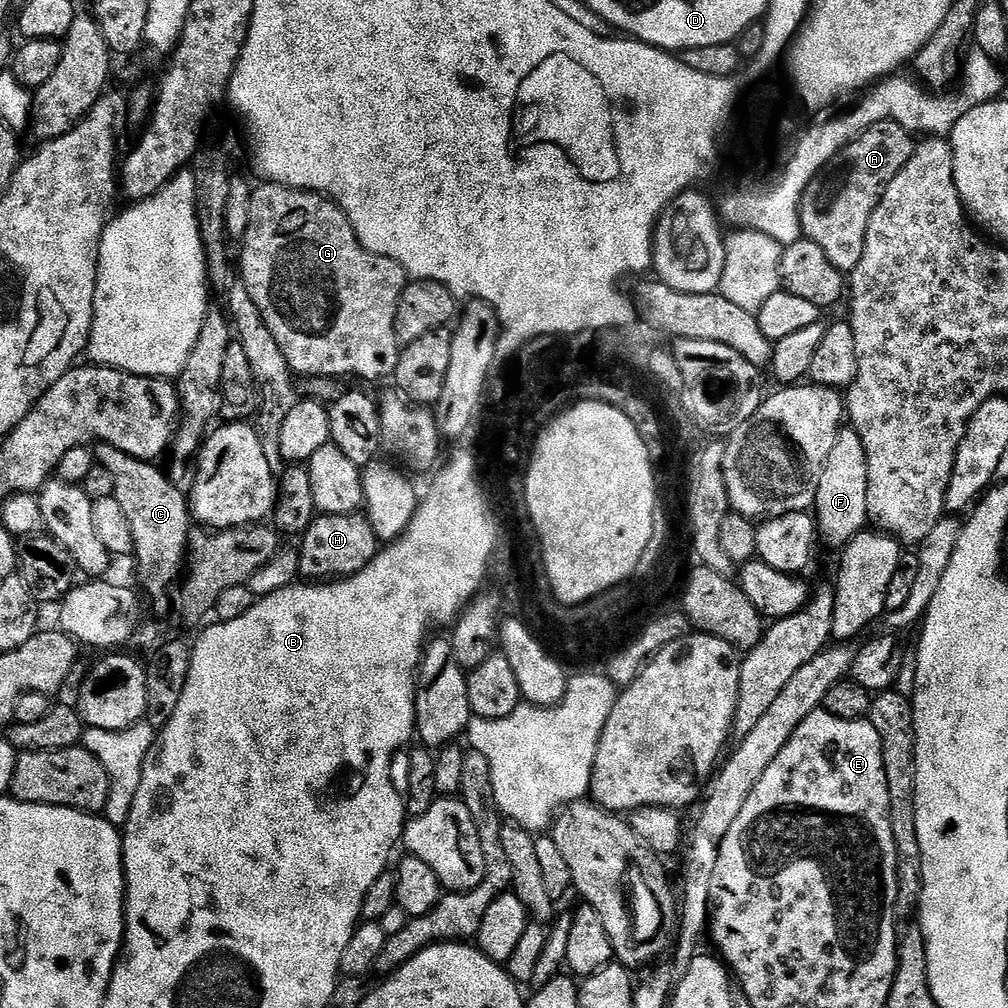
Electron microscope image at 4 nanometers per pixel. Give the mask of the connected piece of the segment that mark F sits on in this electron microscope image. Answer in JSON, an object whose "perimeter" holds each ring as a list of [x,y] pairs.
{"perimeter":[[[850,426],[841,427],[830,454],[826,454],[826,462],[818,478],[814,519],[819,539],[823,543],[825,540],[835,550],[843,549],[856,535],[865,531],[869,523],[866,450],[862,446],[862,438],[858,438]]]}

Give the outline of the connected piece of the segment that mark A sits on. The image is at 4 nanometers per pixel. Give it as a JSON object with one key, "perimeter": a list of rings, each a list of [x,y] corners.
{"perimeter":[[[878,122],[848,144],[837,164],[827,164],[806,186],[799,210],[803,239],[817,244],[840,272],[850,274],[858,266],[862,246],[866,244],[870,214],[874,214],[894,174],[898,174],[910,158],[913,147],[913,133],[898,126],[898,122]]]}

